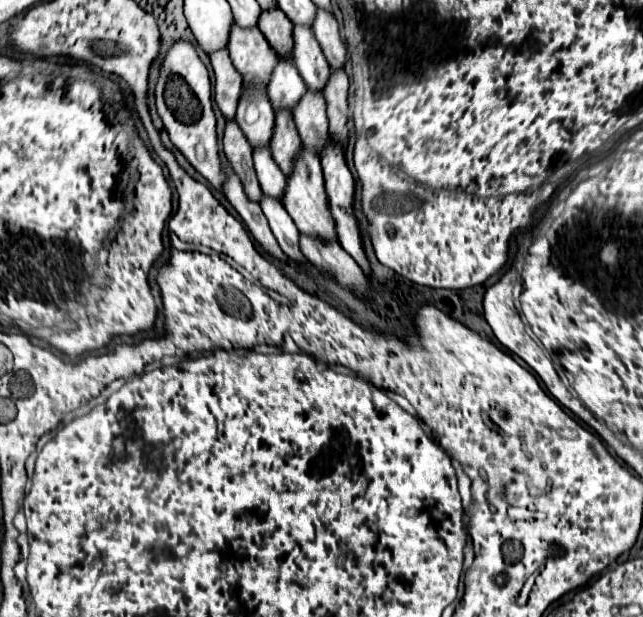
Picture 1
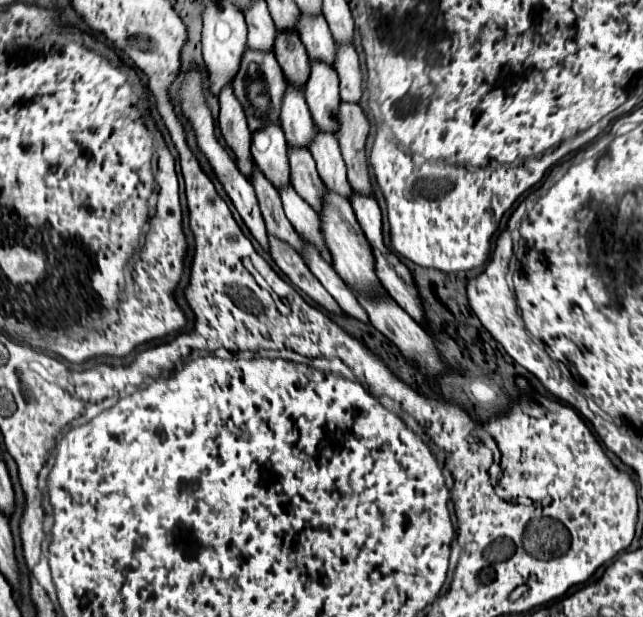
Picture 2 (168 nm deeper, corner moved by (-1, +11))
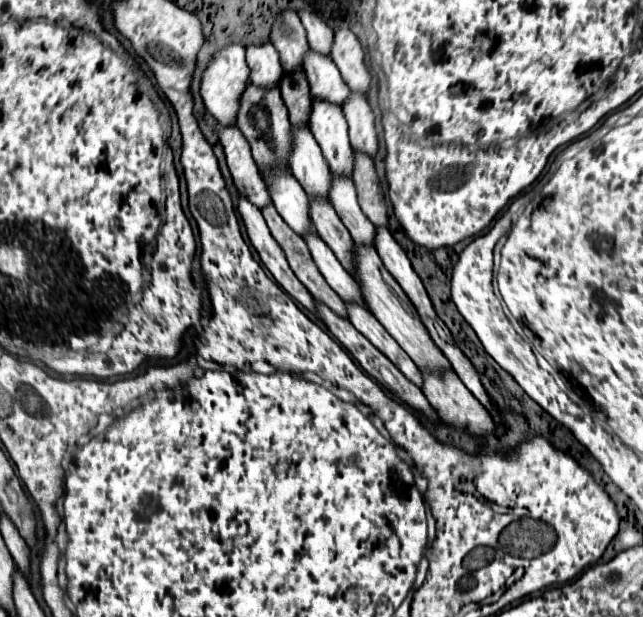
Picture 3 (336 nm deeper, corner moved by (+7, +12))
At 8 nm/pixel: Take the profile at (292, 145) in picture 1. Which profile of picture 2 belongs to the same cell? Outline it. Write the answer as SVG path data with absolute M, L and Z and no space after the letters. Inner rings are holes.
M288 149L288 159L292 167L292 185L298 189L298 195L318 213L318 205L322 205L322 189L326 185L318 177L314 159L308 149Z

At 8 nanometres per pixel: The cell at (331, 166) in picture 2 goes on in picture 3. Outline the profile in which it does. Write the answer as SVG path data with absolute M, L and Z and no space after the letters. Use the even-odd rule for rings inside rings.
M332 174L332 186L330 186L330 202L352 234L354 240L366 240L366 244L372 244L374 240L374 224L366 220L362 214L358 200L356 200L356 190L354 182L348 180L342 174Z

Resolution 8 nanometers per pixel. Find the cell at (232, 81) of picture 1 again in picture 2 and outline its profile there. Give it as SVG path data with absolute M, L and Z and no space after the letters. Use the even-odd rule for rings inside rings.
M228 85L220 93L220 131L226 141L226 145L236 155L236 165L240 173L250 179L250 169L254 169L254 159L250 157L250 129L246 125L246 117L242 111L242 105L236 101L232 87Z

